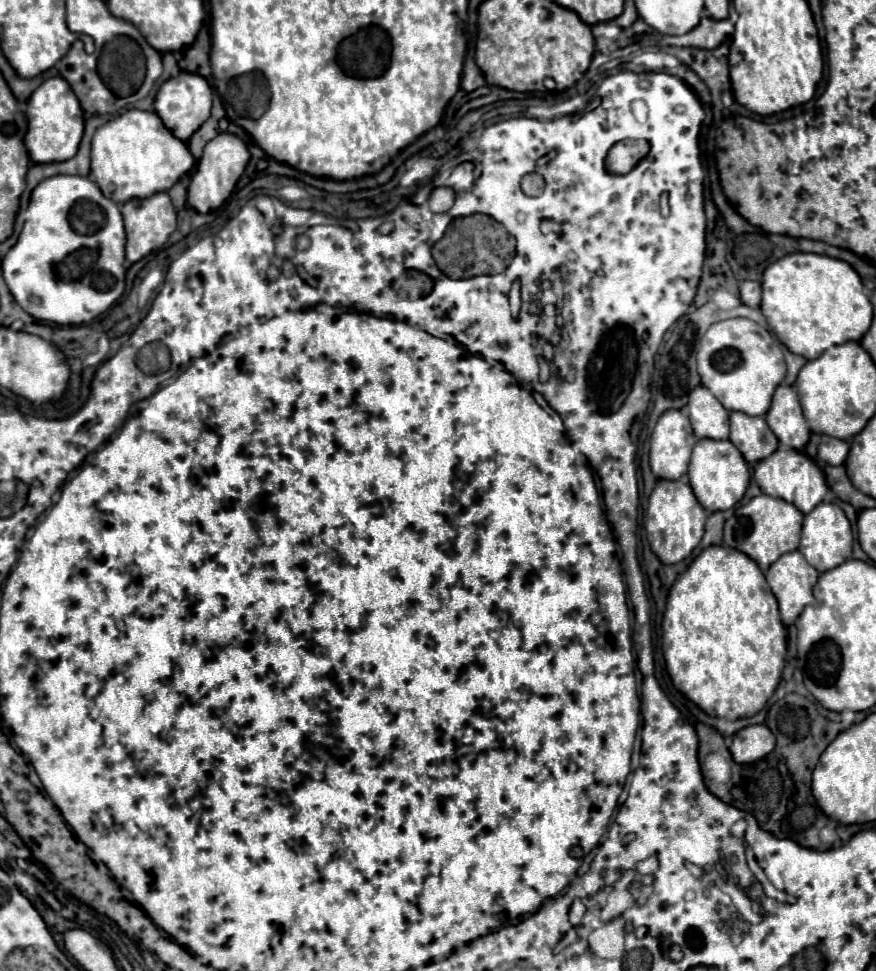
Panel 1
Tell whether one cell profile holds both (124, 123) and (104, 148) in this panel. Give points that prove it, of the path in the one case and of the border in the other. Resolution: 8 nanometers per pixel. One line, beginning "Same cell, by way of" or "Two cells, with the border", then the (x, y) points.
Same cell, by way of (109, 133)

